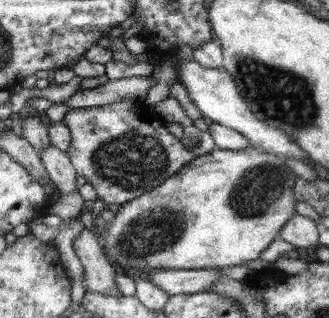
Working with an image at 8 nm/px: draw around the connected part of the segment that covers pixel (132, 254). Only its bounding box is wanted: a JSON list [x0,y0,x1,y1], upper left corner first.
[100,146,297,270]

